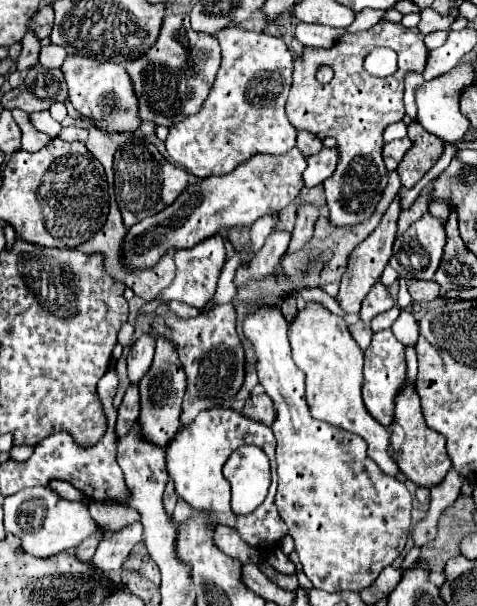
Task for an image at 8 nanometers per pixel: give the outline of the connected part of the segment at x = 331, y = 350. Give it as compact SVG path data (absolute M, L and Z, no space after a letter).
M309 302L305 310L289 324L289 342L293 348L293 360L307 376L307 406L313 418L339 426L361 436L367 442L367 454L377 466L391 478L399 474L397 464L389 456L389 432L371 418L361 400L363 386L363 352L349 336L343 318L327 312L321 304Z

